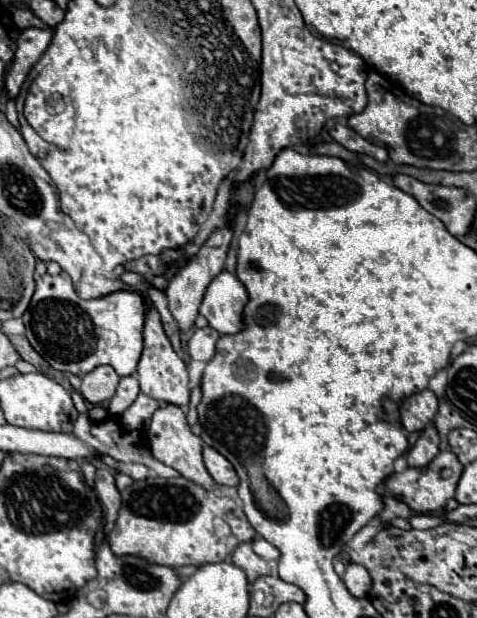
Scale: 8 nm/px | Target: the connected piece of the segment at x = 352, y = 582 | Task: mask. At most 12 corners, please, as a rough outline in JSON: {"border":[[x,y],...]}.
{"border":[[349,564],[343,584],[357,598],[371,590],[369,572],[361,564]]}

